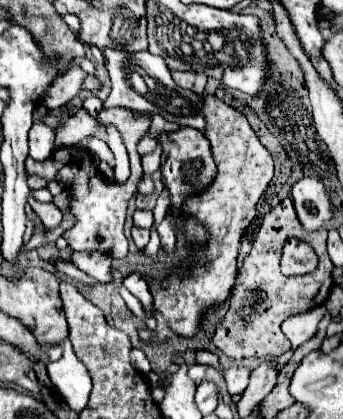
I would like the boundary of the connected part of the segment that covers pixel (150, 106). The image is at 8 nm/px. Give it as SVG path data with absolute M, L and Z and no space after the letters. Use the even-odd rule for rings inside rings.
M106 49L106 59L108 59L108 73L112 79L112 91L108 95L108 99L104 101L104 107L126 107L126 109L134 109L134 111L146 111L152 115L162 115L168 121L178 123L180 127L194 127L194 129L204 129L204 113L202 113L202 97L198 97L196 93L190 93L188 89L178 87L172 77L170 77L170 69L166 67L166 63L162 61L162 57L152 55L148 51L142 53L124 53L124 51L110 51ZM128 73L138 73L148 91L144 95L136 93L130 85L130 75Z

